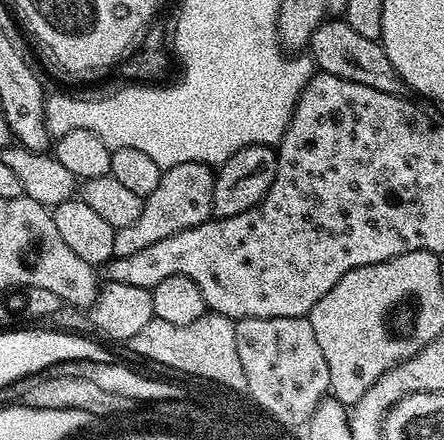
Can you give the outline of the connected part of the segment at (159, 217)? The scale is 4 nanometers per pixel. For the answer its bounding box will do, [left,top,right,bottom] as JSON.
[114,163,215,257]

